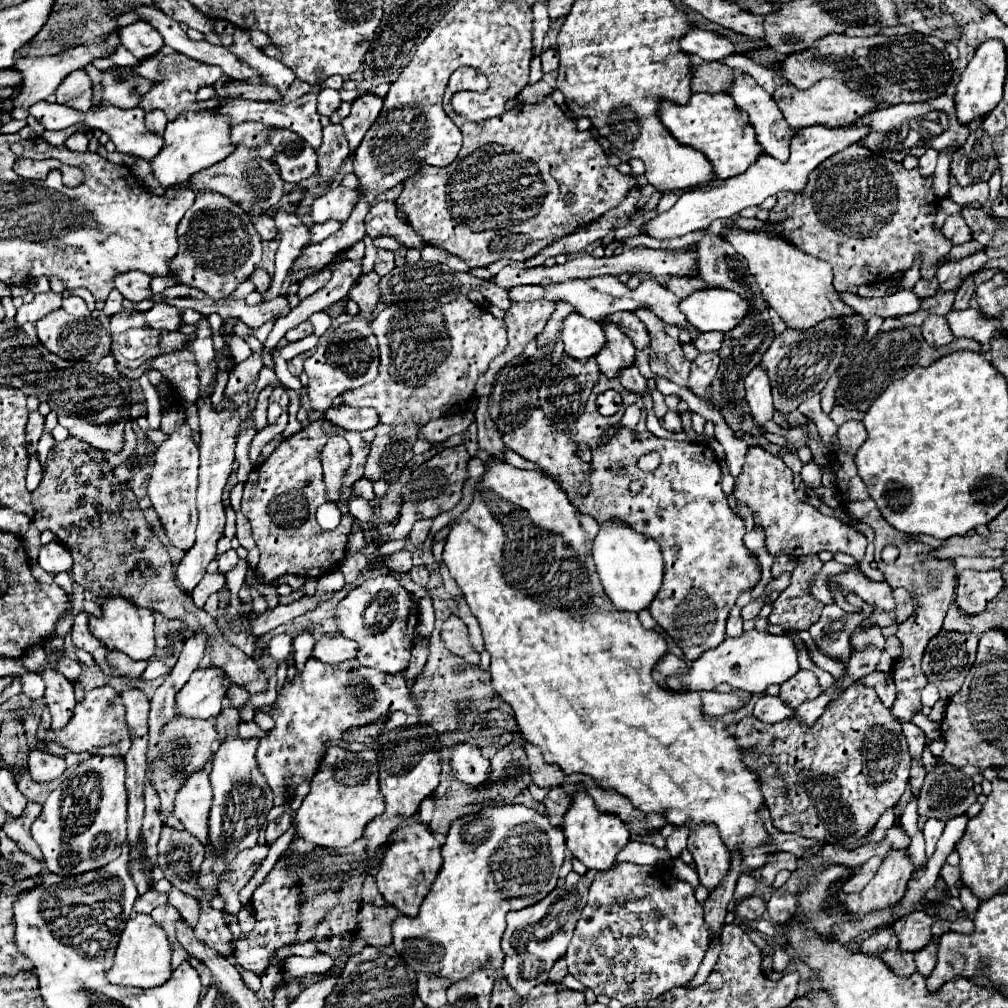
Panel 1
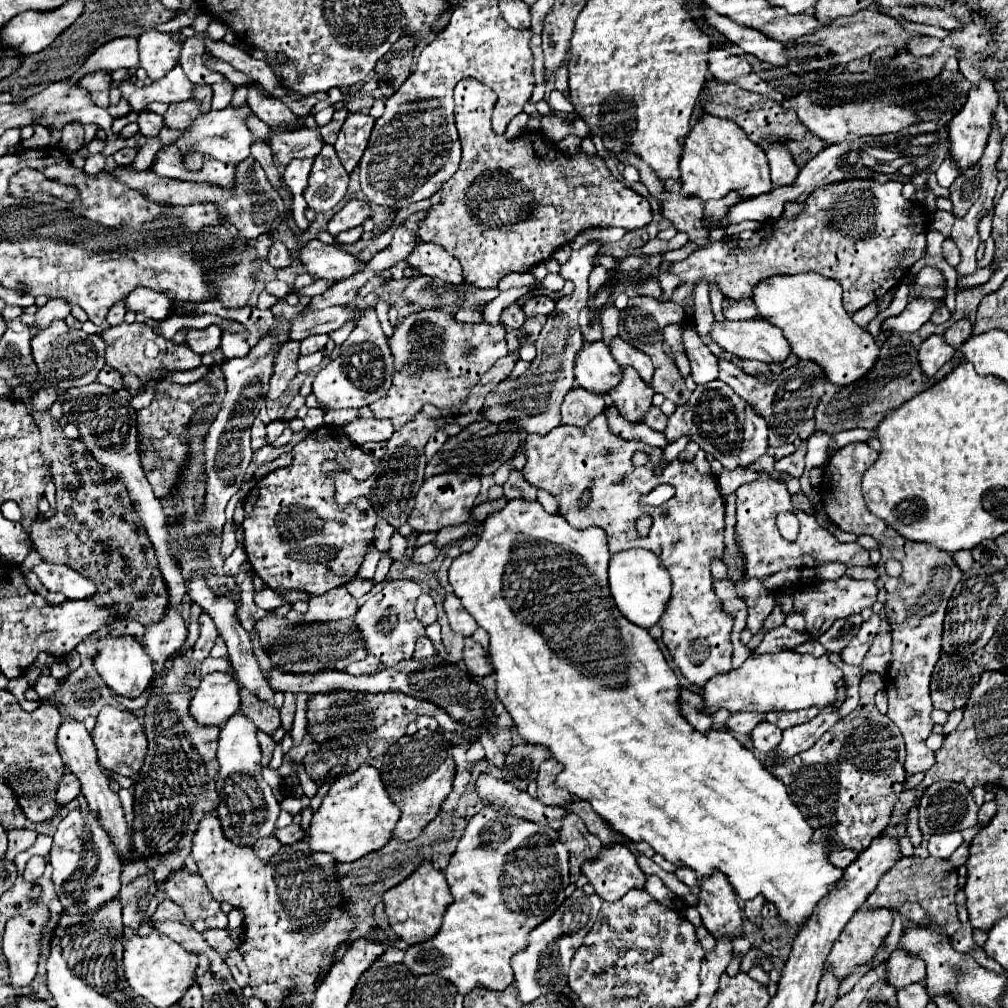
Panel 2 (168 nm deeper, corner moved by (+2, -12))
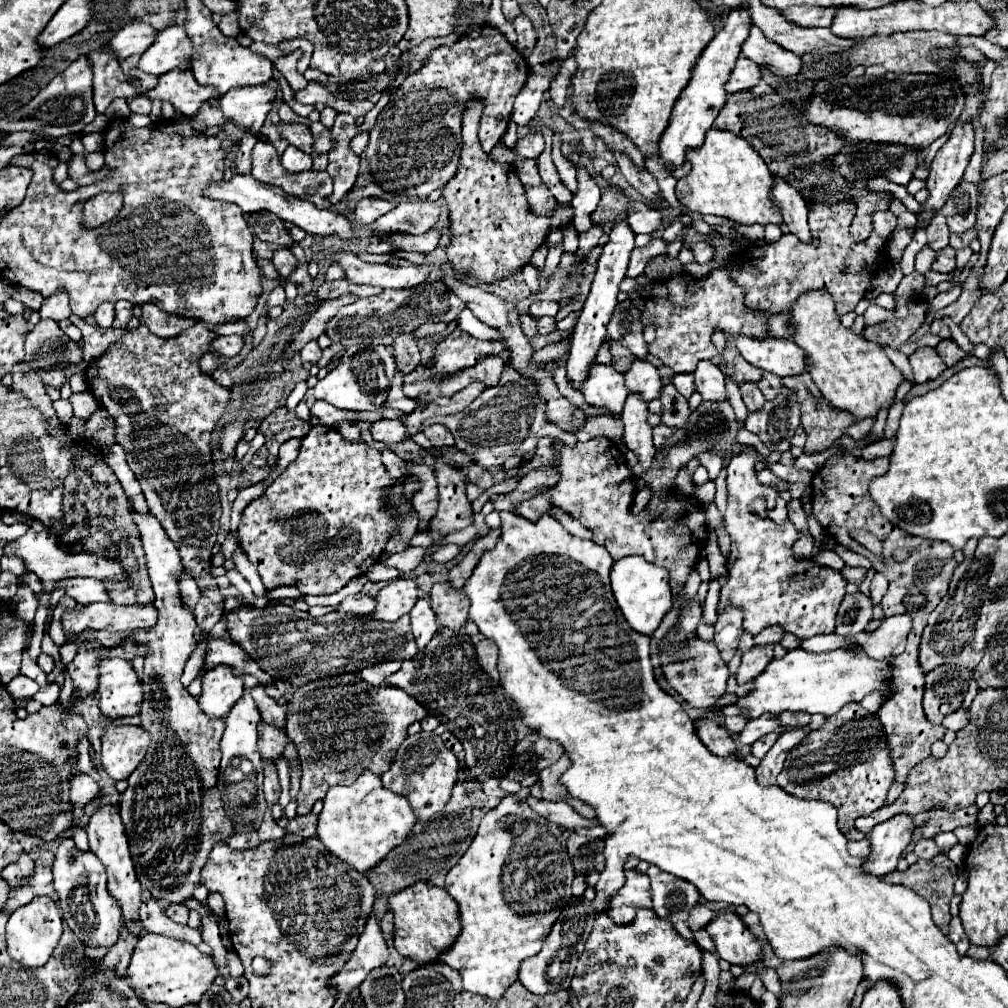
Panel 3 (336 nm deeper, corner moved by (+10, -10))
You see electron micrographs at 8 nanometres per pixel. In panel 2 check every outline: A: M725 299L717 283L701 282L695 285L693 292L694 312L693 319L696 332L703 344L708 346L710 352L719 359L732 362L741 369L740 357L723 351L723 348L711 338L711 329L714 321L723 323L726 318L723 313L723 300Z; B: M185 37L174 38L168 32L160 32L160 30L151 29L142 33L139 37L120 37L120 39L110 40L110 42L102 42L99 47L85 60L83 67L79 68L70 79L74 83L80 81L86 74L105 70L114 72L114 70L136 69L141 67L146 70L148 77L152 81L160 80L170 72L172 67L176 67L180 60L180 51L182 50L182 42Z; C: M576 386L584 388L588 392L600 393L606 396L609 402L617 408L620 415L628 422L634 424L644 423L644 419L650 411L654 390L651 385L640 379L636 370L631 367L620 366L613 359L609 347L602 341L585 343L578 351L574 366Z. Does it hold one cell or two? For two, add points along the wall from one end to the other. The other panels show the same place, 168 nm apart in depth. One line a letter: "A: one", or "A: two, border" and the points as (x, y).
A: two, border (709, 284), (707, 286), (707, 295), (715, 320)
B: two, border (137, 37), (138, 52), (139, 66)
C: two, border (623, 369), (620, 373), (620, 381), (606, 395)

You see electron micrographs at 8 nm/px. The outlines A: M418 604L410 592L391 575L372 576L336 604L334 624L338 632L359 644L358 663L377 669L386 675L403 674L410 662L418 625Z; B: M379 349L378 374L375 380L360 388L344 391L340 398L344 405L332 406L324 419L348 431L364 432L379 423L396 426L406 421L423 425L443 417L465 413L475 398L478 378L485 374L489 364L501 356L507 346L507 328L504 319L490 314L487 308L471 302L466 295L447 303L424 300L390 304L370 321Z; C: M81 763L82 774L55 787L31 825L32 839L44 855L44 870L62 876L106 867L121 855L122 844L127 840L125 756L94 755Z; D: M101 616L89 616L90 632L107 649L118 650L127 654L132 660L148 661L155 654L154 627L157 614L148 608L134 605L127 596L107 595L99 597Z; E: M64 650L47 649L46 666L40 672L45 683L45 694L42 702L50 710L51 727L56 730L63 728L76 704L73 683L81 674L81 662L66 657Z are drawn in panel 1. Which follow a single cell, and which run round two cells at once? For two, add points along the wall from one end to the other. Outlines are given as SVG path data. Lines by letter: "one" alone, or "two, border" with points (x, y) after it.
A: one
B: two, border (344, 405), (370, 406), (377, 414), (379, 422)
C: one
D: one
E: two, border (65, 657), (56, 664), (56, 667), (72, 683)

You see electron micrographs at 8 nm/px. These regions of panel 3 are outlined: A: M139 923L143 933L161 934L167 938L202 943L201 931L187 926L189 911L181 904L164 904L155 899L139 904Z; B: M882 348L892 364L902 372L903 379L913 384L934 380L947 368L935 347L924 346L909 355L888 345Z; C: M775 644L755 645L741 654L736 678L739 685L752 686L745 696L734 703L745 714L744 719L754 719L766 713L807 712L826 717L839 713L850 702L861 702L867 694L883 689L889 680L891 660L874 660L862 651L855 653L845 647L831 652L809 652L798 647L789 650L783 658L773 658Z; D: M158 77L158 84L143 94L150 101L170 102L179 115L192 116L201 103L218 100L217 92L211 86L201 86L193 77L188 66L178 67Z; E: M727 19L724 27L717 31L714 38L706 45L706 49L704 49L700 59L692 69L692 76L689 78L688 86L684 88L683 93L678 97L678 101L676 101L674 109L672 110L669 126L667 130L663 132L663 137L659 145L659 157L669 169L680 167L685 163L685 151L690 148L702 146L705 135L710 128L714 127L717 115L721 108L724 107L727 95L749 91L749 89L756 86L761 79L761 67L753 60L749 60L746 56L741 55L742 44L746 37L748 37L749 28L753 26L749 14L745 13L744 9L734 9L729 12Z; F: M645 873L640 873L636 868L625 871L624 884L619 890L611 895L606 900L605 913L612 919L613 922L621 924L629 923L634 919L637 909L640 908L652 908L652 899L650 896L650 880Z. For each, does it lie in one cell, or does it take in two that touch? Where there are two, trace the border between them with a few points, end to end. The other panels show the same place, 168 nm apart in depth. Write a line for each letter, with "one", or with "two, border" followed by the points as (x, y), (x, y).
A: two, border (164, 904), (163, 911), (171, 919), (186, 925)
B: two, border (907, 355), (910, 368), (913, 371), (913, 379), (916, 382)
C: two, border (772, 657), (760, 671), (749, 683)
D: one
E: two, border (741, 55), (734, 62), (727, 79), (723, 83), (723, 88), (727, 94)
F: one

